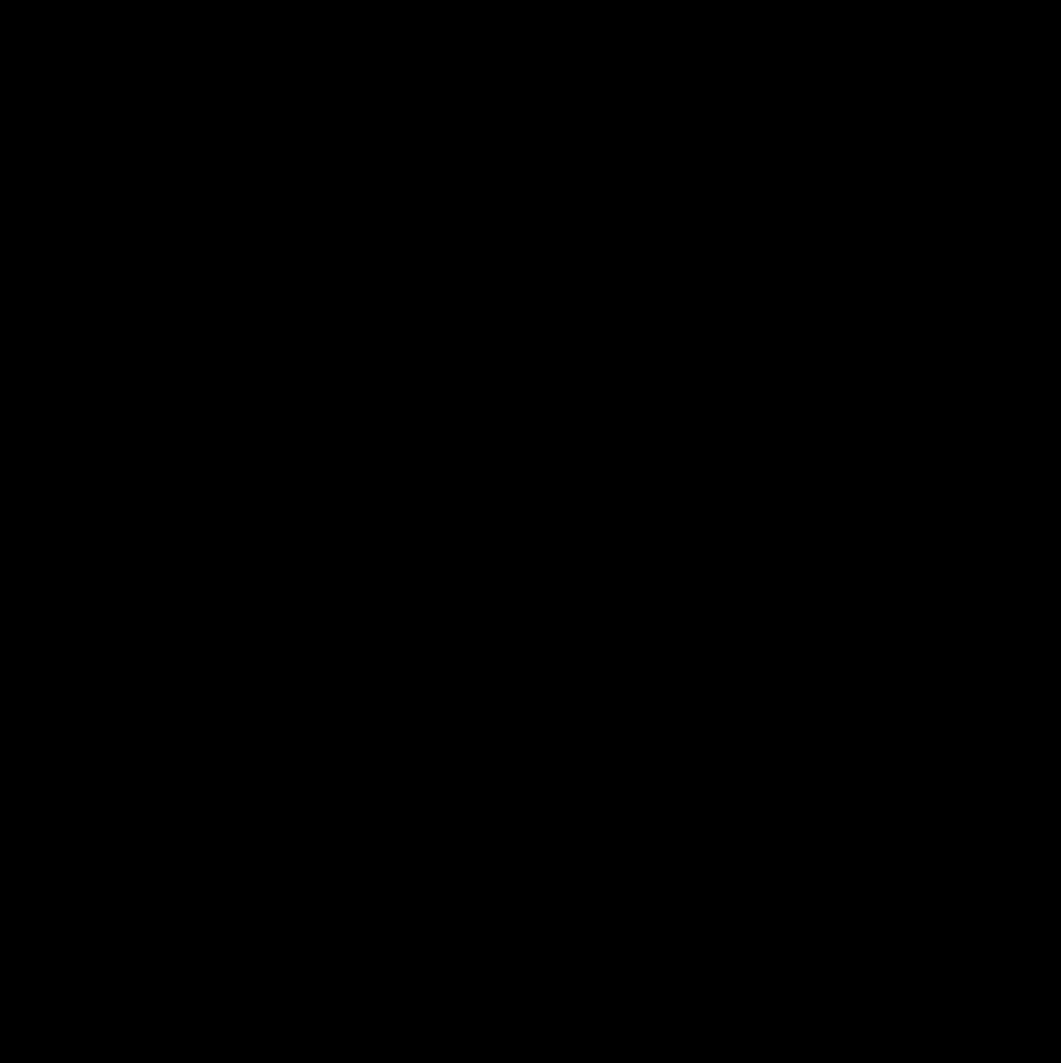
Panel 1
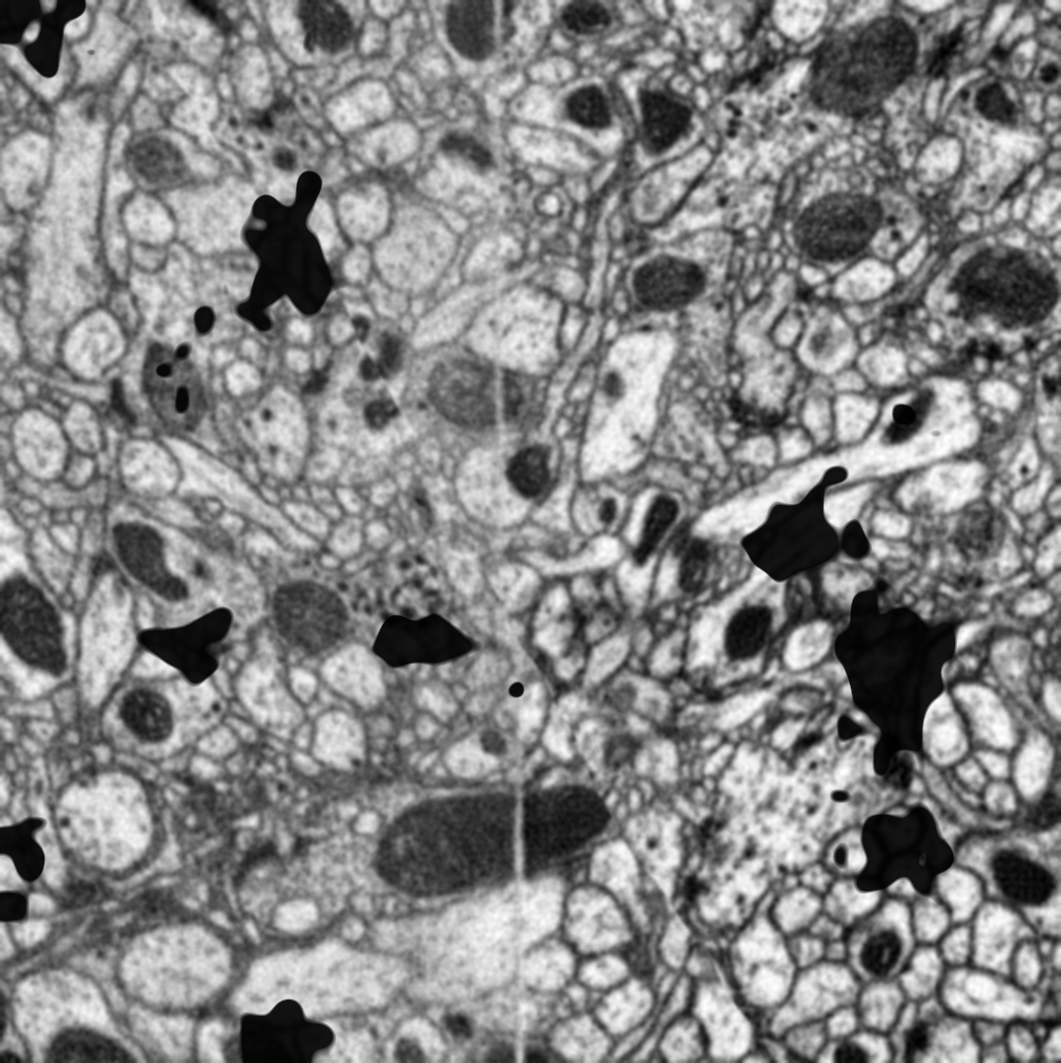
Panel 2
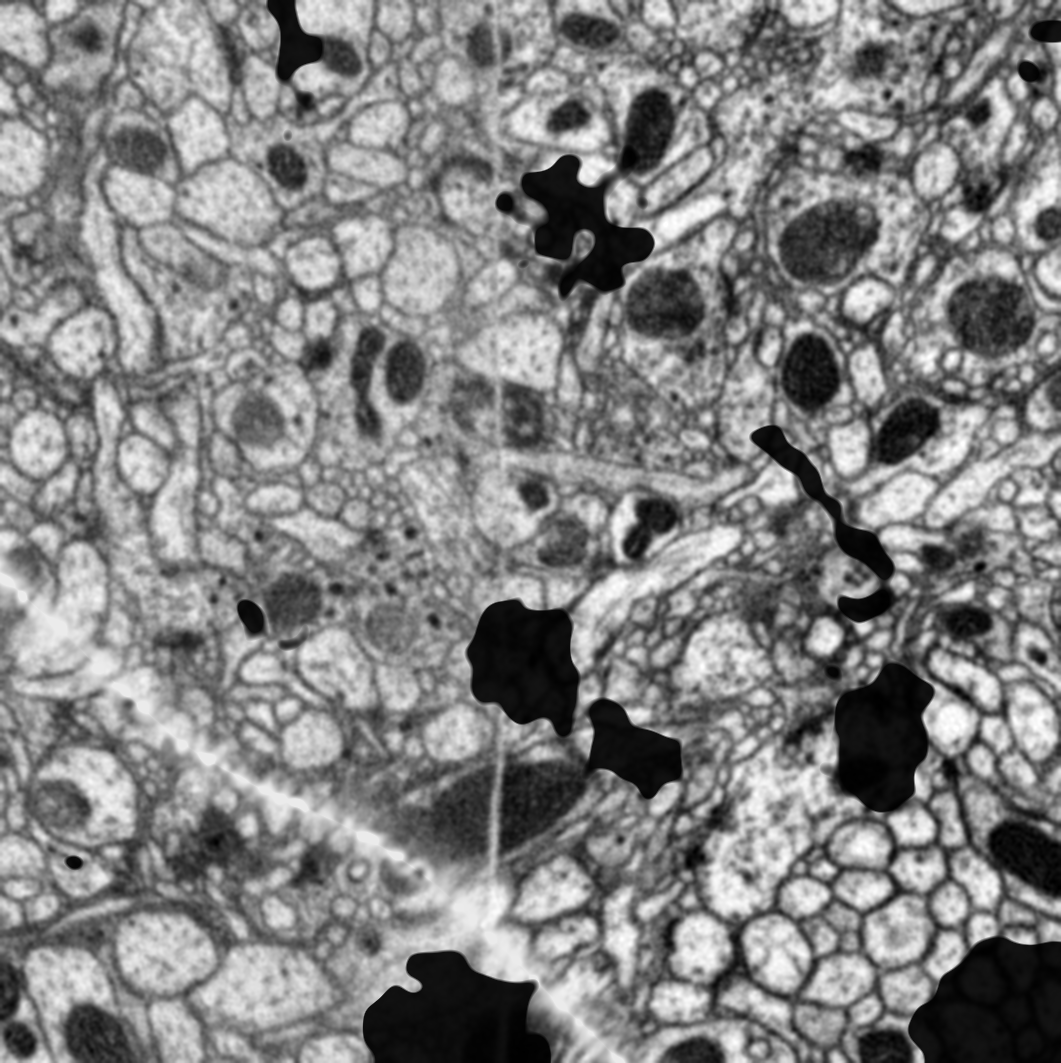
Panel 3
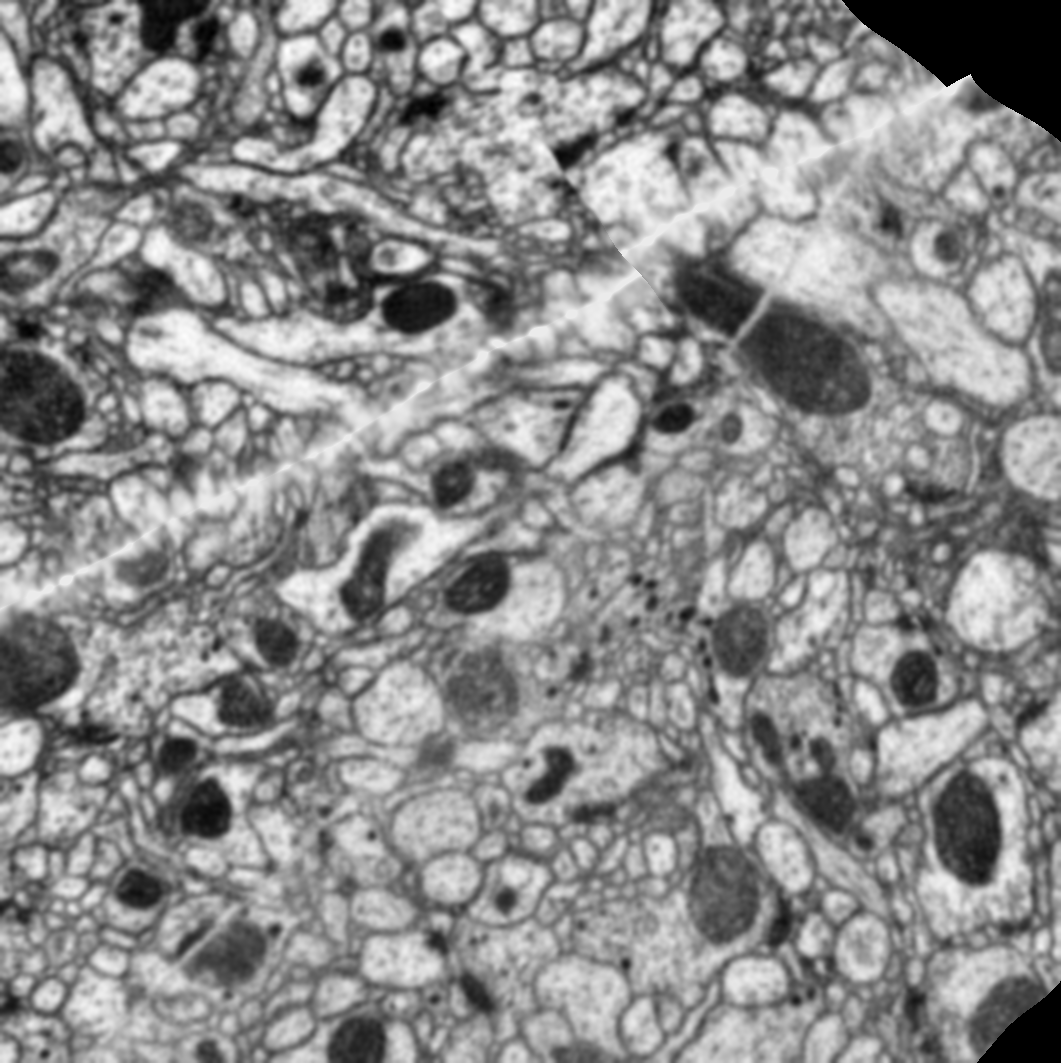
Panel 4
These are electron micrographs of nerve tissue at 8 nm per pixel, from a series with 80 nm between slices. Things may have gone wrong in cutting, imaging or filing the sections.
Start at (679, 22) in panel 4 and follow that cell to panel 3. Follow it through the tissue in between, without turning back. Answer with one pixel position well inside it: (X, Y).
(702, 950)

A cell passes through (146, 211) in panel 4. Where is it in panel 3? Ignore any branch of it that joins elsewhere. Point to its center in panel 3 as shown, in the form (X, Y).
(1035, 485)

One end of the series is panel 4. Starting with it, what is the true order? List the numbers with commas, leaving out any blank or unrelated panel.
4, 2, 3

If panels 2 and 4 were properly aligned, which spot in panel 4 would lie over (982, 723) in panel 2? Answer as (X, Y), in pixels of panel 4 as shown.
(313, 87)

